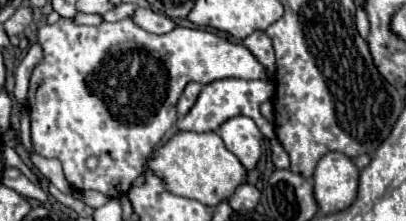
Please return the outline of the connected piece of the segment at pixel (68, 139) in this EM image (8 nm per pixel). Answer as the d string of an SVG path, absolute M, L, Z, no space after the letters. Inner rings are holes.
M131 17L117 21L117 23L101 23L97 27L87 27L87 25L73 25L71 19L59 19L55 25L43 25L39 29L39 39L37 43L43 49L43 59L41 63L37 63L37 67L31 73L31 83L29 83L29 99L27 99L27 109L29 109L29 119L31 119L31 141L33 141L33 151L47 157L47 159L59 159L63 165L63 173L65 179L69 181L69 185L77 191L99 191L107 197L115 197L115 195L123 195L129 191L131 183L143 173L145 167L145 159L149 159L149 153L153 151L153 147L157 147L161 143L161 139L173 131L175 121L177 121L177 99L183 93L185 85L189 81L197 81L197 83L211 83L217 79L225 79L225 77L237 77L237 79L267 79L267 71L265 67L261 67L261 63L251 55L251 51L239 43L229 43L225 39L221 39L215 33L209 31L201 31L201 29L185 29L185 27L177 27L167 35L155 35L149 33L145 29L141 29Z

